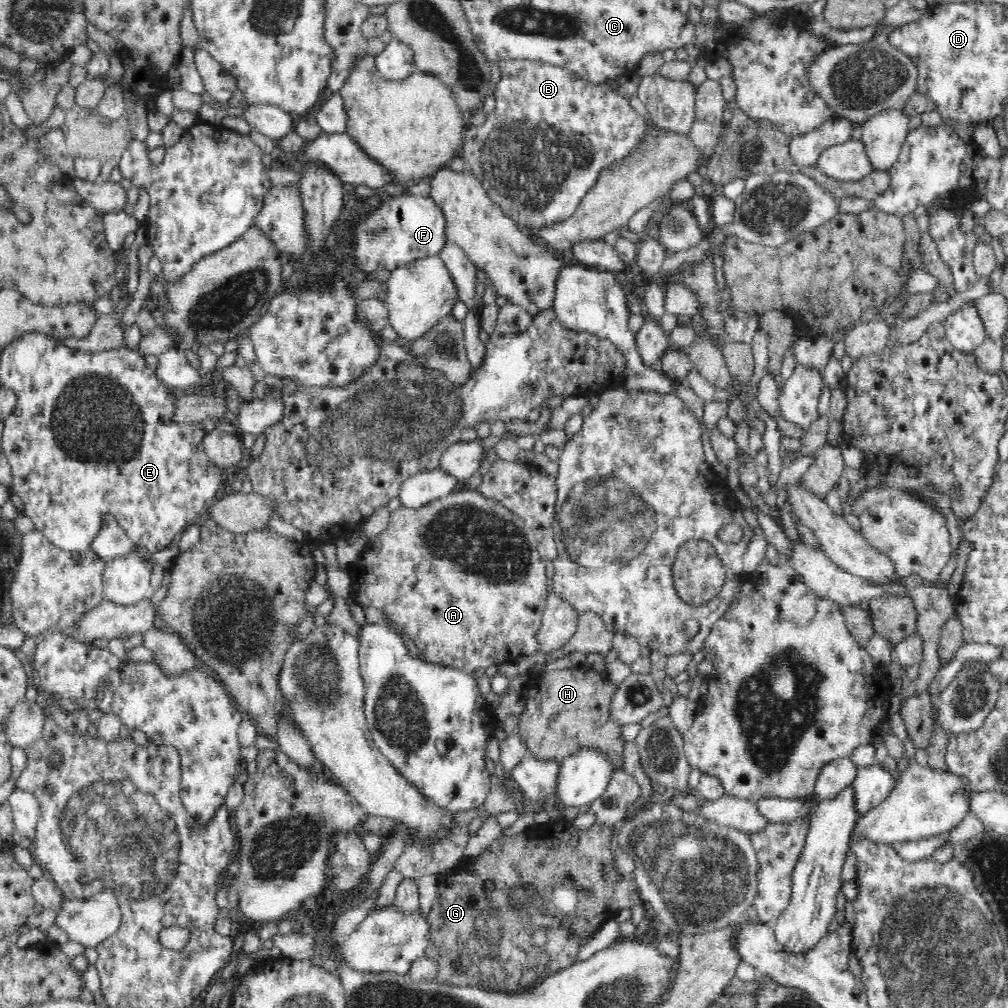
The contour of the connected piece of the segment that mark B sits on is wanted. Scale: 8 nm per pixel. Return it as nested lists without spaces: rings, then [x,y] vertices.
[[[506,59],[498,62],[500,81],[493,85],[496,109],[481,126],[465,130],[460,154],[469,171],[489,190],[490,198],[523,229],[548,228],[574,214],[600,172],[627,155],[641,137],[641,117],[609,83],[594,84],[543,60]]]

